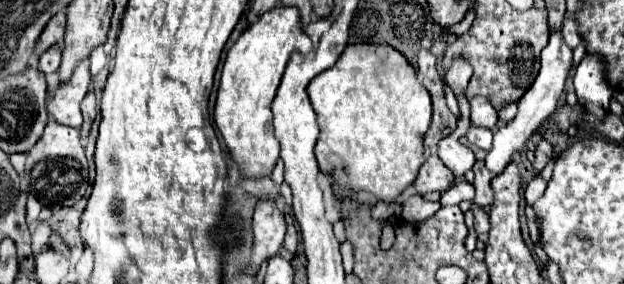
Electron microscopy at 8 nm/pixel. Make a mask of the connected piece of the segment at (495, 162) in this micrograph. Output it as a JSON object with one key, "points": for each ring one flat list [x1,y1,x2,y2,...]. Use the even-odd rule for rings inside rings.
{"points":[[552,32,550,34,550,42,548,46,542,50,542,56,540,56,540,72,534,80,534,84,526,90,526,94,518,100,518,114,504,126,500,128,496,134,494,134,494,146,492,150,488,152,486,156,486,166,494,172,494,174,500,174,504,170,504,166,510,162,512,154,514,152,522,152,524,150,524,144,526,140,538,130,542,128,544,120,558,108,558,102,560,102,560,96,564,92,564,84,566,84,566,78,568,78,568,70,570,70,570,58,572,58,572,50,564,44,562,40,562,34,560,32]]}

